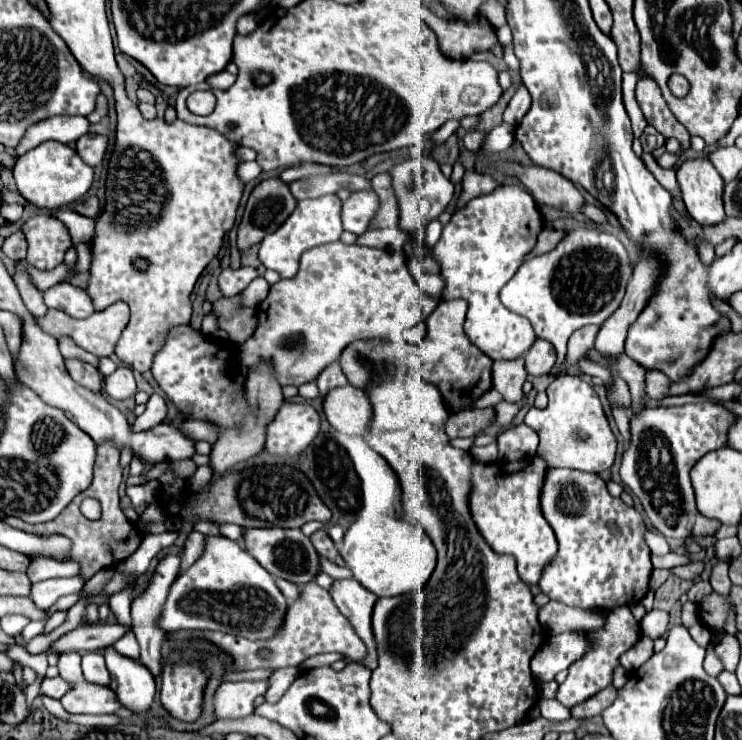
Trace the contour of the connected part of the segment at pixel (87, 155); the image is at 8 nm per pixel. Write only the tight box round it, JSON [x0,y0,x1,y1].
[76,135,108,167]

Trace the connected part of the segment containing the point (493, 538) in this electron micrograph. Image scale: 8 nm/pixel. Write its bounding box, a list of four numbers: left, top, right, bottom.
[472,455,556,585]

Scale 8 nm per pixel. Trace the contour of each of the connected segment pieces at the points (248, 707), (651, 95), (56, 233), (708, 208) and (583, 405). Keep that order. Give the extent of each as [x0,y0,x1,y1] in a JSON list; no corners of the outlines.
[[214,679,268,719],[636,79,690,149],[22,215,72,269],[678,157,724,225],[524,375,616,473]]

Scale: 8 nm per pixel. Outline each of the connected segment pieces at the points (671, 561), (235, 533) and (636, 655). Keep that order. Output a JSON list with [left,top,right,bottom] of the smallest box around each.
[[651,552,690,569],[211,522,243,541],[620,633,654,671]]

